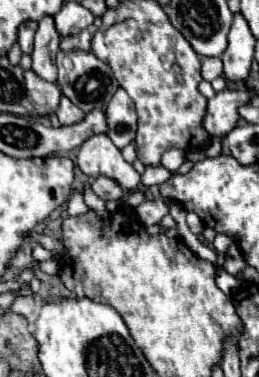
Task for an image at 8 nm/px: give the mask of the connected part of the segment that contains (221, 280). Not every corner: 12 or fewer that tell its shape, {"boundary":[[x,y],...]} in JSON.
{"boundary":[[217,269],[217,287],[231,295],[239,287],[239,279]]}

